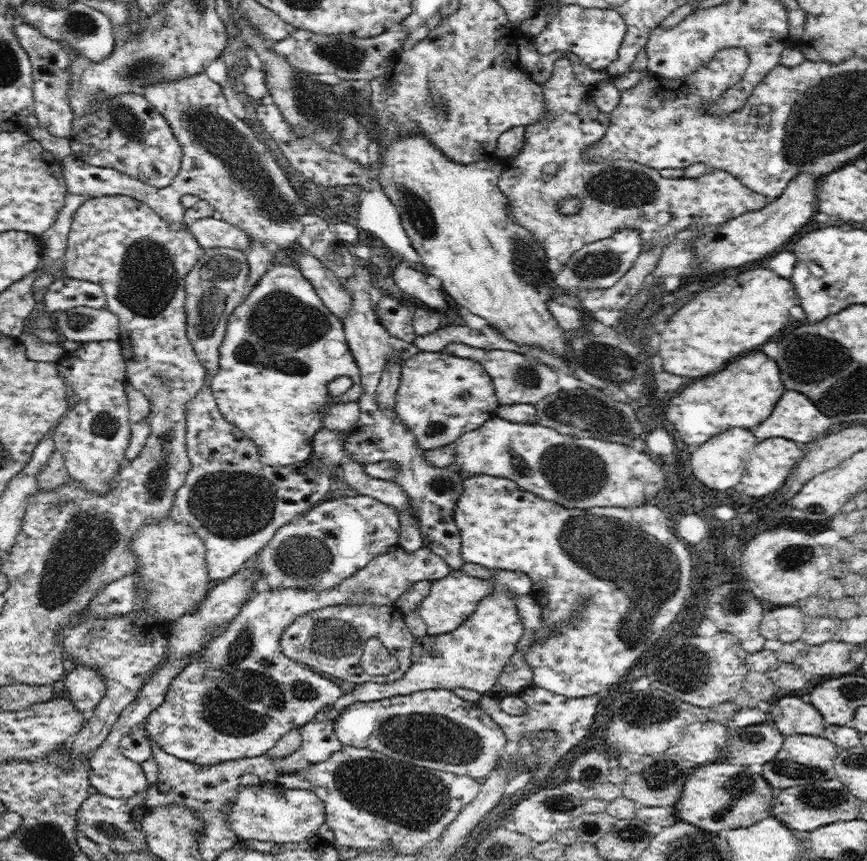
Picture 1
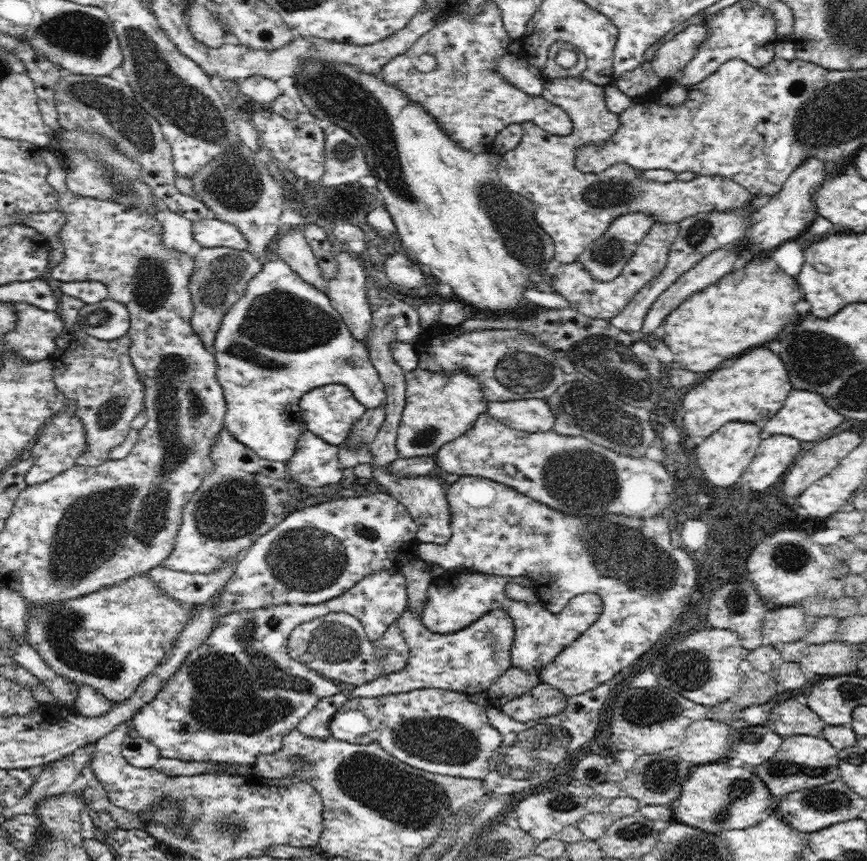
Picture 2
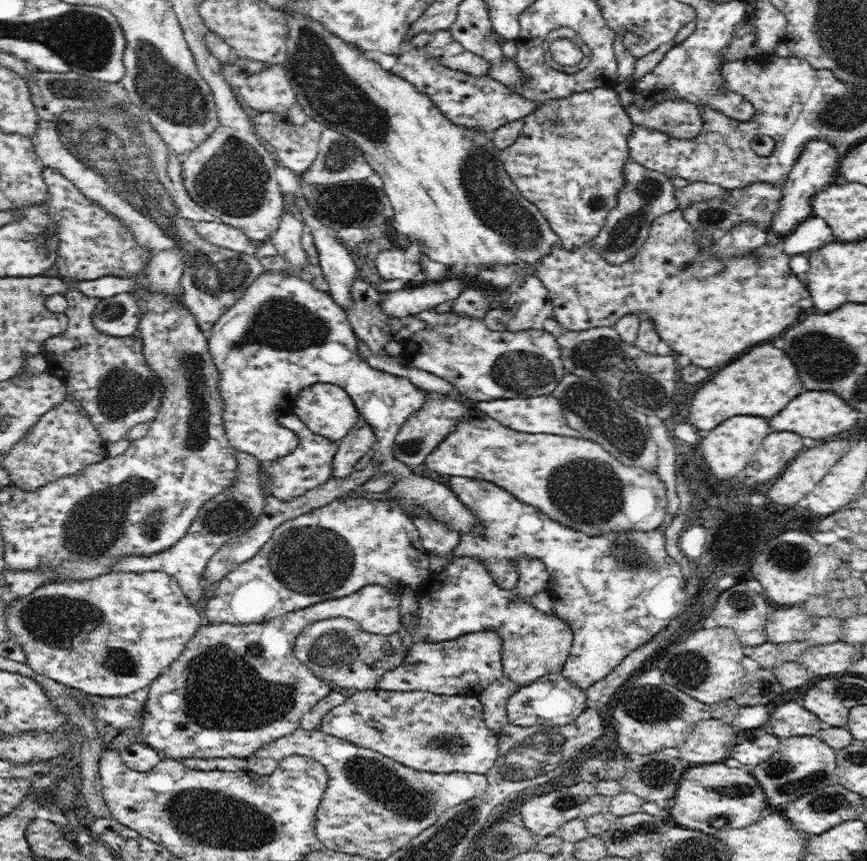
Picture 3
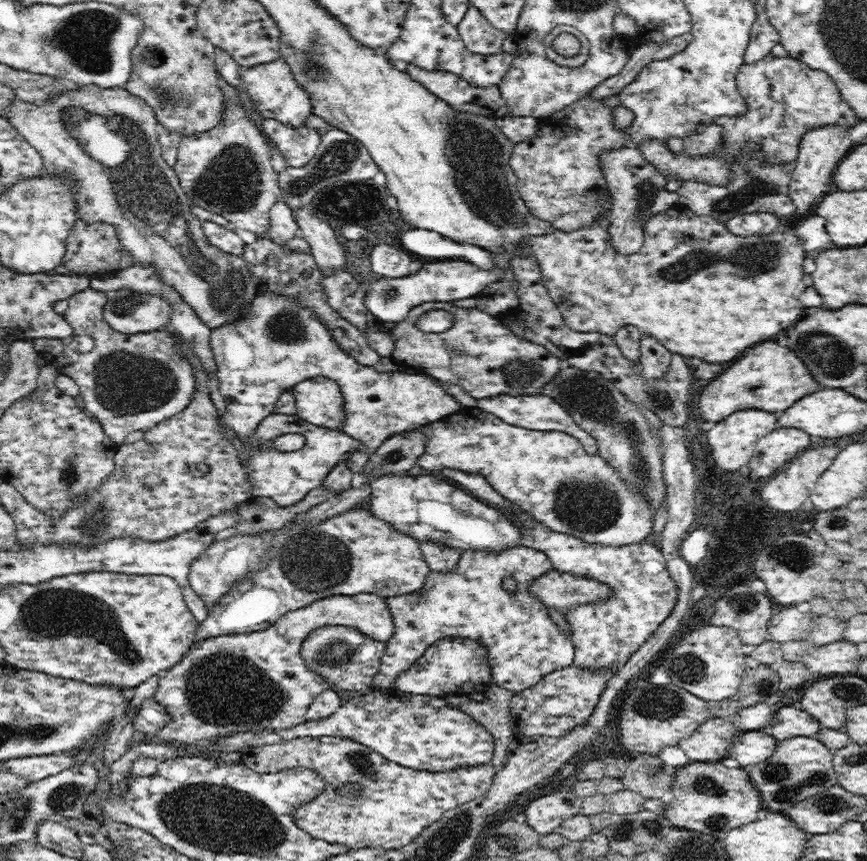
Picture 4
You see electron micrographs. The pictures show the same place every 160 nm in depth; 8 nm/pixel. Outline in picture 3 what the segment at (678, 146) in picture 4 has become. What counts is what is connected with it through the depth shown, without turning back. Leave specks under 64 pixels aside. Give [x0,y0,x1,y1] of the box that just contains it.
[625,98,702,140]

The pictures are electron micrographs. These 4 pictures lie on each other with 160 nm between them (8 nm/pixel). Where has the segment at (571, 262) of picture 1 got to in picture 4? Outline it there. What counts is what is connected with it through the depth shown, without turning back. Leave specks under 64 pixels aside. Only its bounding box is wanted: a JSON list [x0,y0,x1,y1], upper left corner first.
[601,145,679,255]

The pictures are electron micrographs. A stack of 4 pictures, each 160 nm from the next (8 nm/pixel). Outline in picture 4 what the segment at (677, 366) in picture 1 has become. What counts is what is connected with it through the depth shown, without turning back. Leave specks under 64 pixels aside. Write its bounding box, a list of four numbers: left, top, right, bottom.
[528,202,804,362]

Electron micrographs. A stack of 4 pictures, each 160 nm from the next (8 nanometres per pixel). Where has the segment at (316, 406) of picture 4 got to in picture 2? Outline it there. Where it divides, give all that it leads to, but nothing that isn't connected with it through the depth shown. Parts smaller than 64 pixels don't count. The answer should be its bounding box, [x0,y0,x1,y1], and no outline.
[299,383,367,446]

